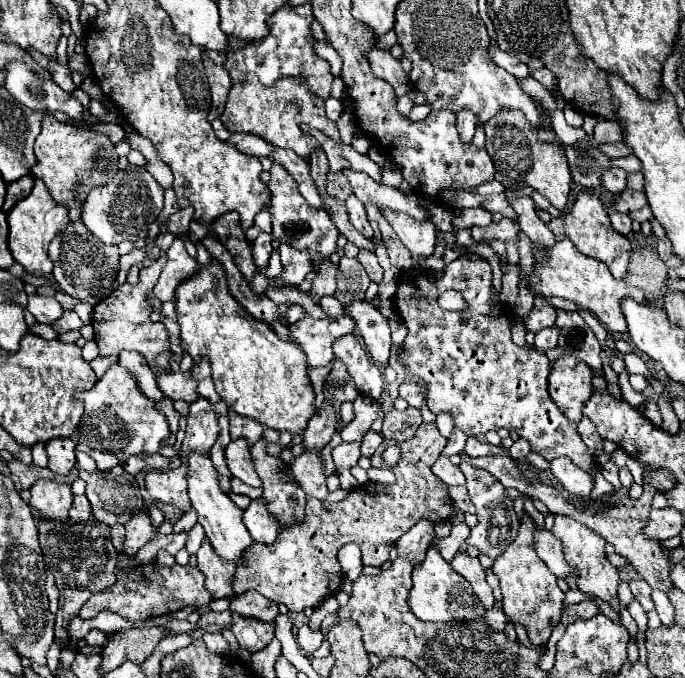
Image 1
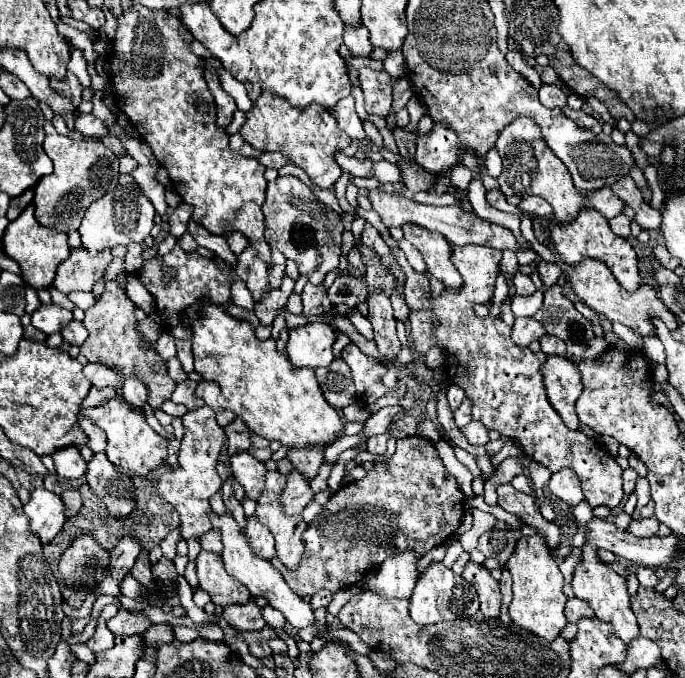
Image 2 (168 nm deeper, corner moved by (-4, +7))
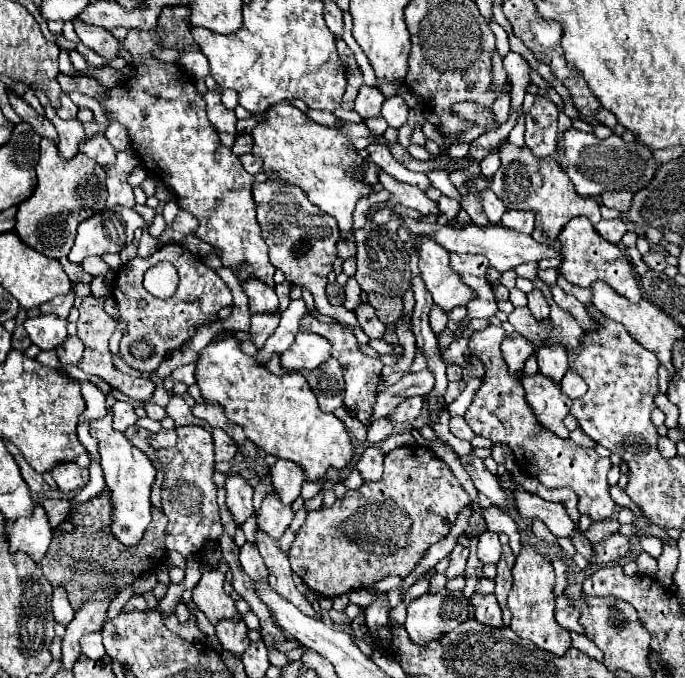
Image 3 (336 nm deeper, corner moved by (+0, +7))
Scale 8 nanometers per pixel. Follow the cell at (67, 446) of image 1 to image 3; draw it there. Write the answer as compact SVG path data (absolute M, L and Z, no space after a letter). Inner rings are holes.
M59 462L55 464L51 474L63 492L75 492L89 480L89 470L81 468L77 462Z

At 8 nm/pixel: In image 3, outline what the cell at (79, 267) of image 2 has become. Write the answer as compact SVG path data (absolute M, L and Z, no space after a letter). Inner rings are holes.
M71 282L71 290L67 294L61 294L61 296L49 300L47 304L43 304L41 314L57 314L57 316L67 318L69 310L73 308L73 302L75 302L75 286L77 286L77 282Z

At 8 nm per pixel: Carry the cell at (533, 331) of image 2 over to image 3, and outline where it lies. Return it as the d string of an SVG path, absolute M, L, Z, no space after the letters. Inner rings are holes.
M513 332L503 340L501 352L503 352L503 358L509 366L509 372L515 374L515 372L523 370L525 360L535 352L535 344L527 338L519 336L519 332Z

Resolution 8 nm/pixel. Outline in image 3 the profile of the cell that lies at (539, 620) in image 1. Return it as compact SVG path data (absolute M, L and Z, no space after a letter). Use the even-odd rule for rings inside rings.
M523 542L521 552L515 558L513 586L511 586L511 592L507 598L507 608L511 612L511 624L509 626L517 636L529 638L539 648L553 652L557 656L563 656L567 652L567 648L571 646L571 638L569 638L569 632L555 622L553 586L555 586L555 570L553 570L551 562L547 560L547 556L541 554L533 544Z

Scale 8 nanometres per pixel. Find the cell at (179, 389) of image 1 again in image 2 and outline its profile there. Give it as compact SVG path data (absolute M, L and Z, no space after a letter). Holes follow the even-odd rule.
M185 380L185 382L177 384L175 392L171 394L171 400L173 400L175 404L183 404L187 410L201 408L201 406L203 406L203 402L201 402L199 398L195 398L195 396L193 396L195 386L197 386L197 382L191 382L191 380Z

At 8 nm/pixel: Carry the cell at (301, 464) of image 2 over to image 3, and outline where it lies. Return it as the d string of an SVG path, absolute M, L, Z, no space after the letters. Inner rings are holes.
M277 460L277 464L271 468L273 476L273 488L279 492L283 504L293 504L293 500L301 494L301 484L305 480L303 468L291 460Z

